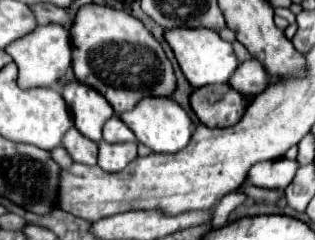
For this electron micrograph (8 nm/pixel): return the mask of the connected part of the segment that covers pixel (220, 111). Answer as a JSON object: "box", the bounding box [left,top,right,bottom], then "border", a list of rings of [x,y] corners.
{"box":[190,85,246,127],"border":[[[204,85],[192,91],[190,107],[206,127],[230,127],[246,111],[246,99],[230,85]]]}

